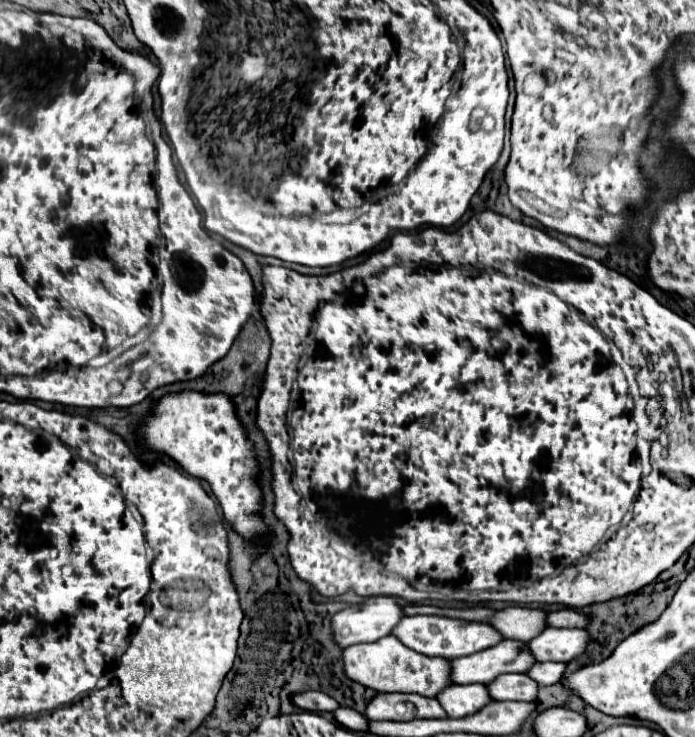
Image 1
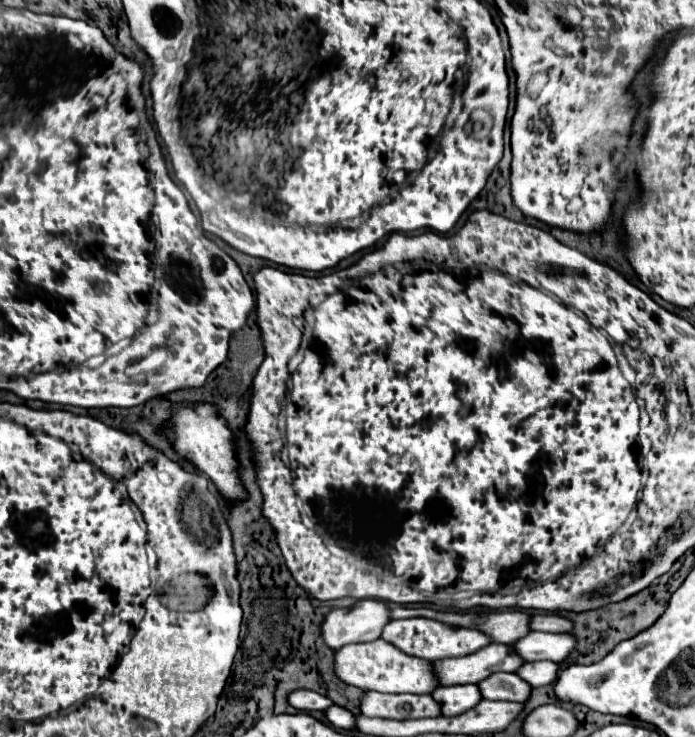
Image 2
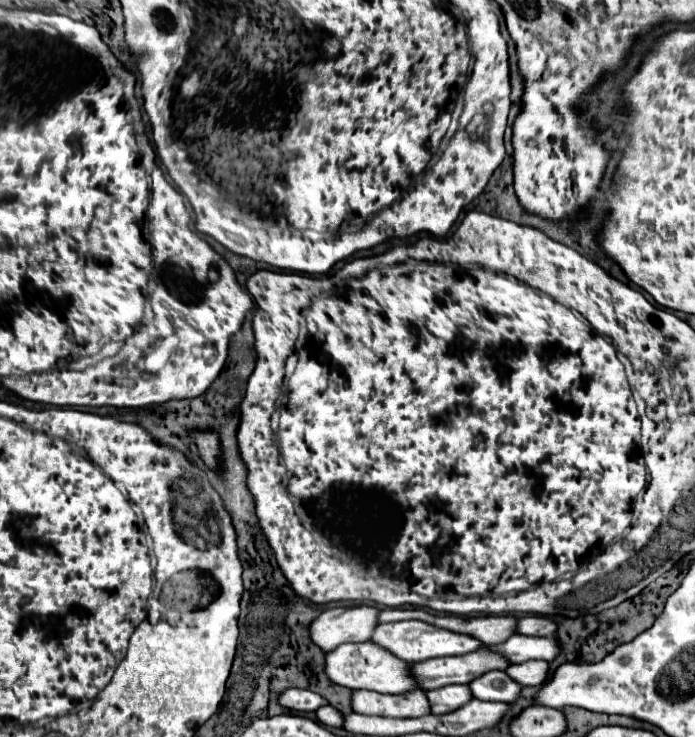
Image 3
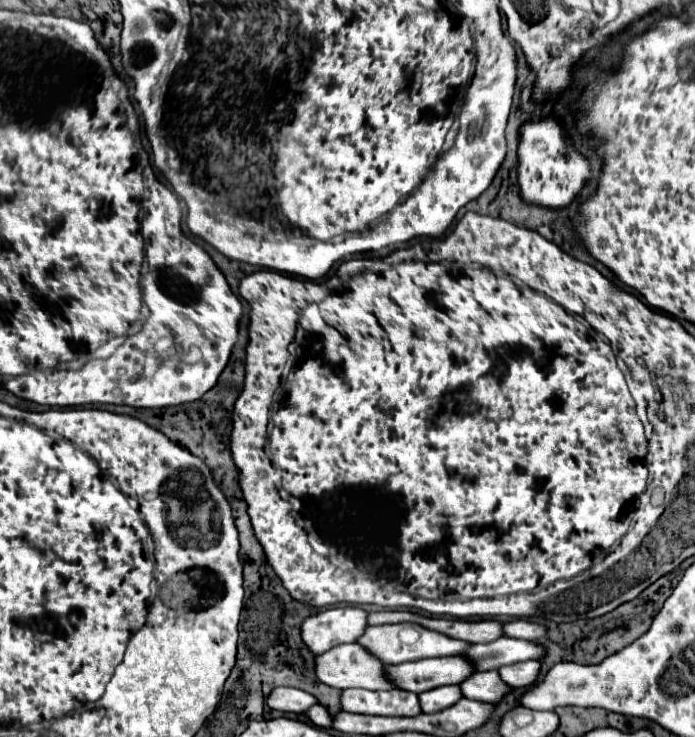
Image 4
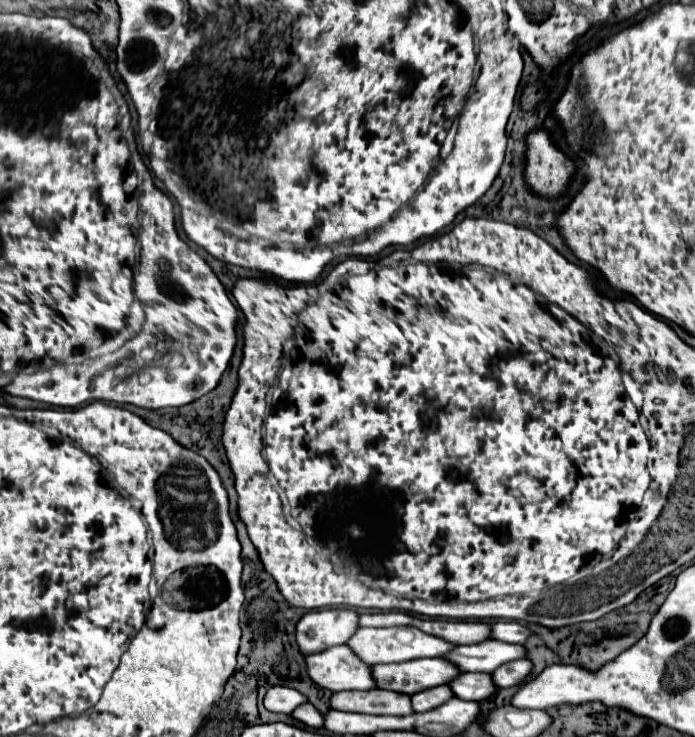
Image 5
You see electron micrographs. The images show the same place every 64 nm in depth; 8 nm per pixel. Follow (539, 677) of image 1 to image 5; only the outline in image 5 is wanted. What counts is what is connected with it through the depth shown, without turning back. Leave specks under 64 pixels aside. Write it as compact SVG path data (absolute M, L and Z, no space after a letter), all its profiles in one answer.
M528 658L514 660L514 662L508 662L508 664L502 664L498 670L494 670L492 678L494 678L494 684L498 688L520 686L532 674L532 668L534 668L534 664Z

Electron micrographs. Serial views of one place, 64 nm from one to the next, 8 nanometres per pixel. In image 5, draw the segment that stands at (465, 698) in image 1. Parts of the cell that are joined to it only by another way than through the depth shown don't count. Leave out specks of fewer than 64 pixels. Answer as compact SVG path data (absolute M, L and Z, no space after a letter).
M436 686L436 688L428 688L428 690L414 694L412 706L414 706L414 712L428 712L430 708L438 708L440 704L446 704L446 700L450 698L454 698L452 688Z

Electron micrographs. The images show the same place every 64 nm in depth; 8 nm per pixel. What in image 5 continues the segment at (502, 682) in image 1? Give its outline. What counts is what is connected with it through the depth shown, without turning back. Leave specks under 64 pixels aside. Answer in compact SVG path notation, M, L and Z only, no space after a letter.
M484 672L462 674L462 676L458 676L456 680L450 682L450 688L458 698L476 700L476 702L482 702L482 700L486 700L492 694L498 692L492 676L484 674Z

